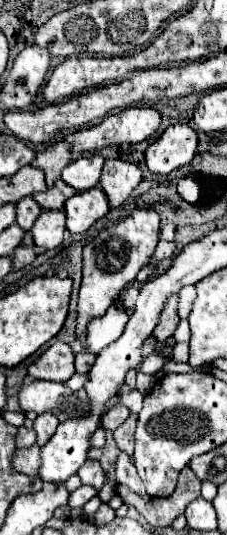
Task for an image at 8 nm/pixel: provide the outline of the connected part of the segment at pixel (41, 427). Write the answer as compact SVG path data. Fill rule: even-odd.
M50 413L38 415L38 419L34 421L34 431L38 433L38 445L40 445L40 447L42 447L46 441L50 441L50 437L54 435L58 423L60 423L60 421L56 419L56 415L50 415Z

